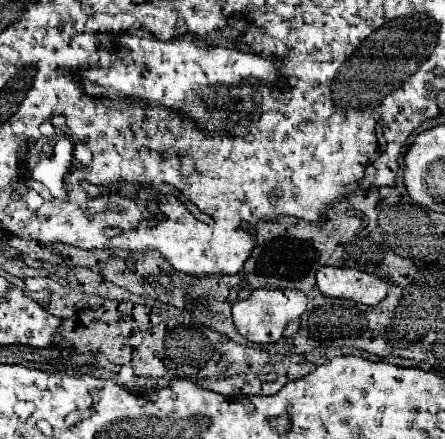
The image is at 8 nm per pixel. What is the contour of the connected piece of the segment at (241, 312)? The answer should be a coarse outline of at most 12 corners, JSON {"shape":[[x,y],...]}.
{"shape":[[254,290],[232,306],[236,330],[274,344],[300,318],[302,290]]}

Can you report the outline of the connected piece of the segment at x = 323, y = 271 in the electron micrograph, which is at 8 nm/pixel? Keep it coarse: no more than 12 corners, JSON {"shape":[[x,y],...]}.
{"shape":[[320,266],[324,296],[376,306],[386,280],[354,268]]}

